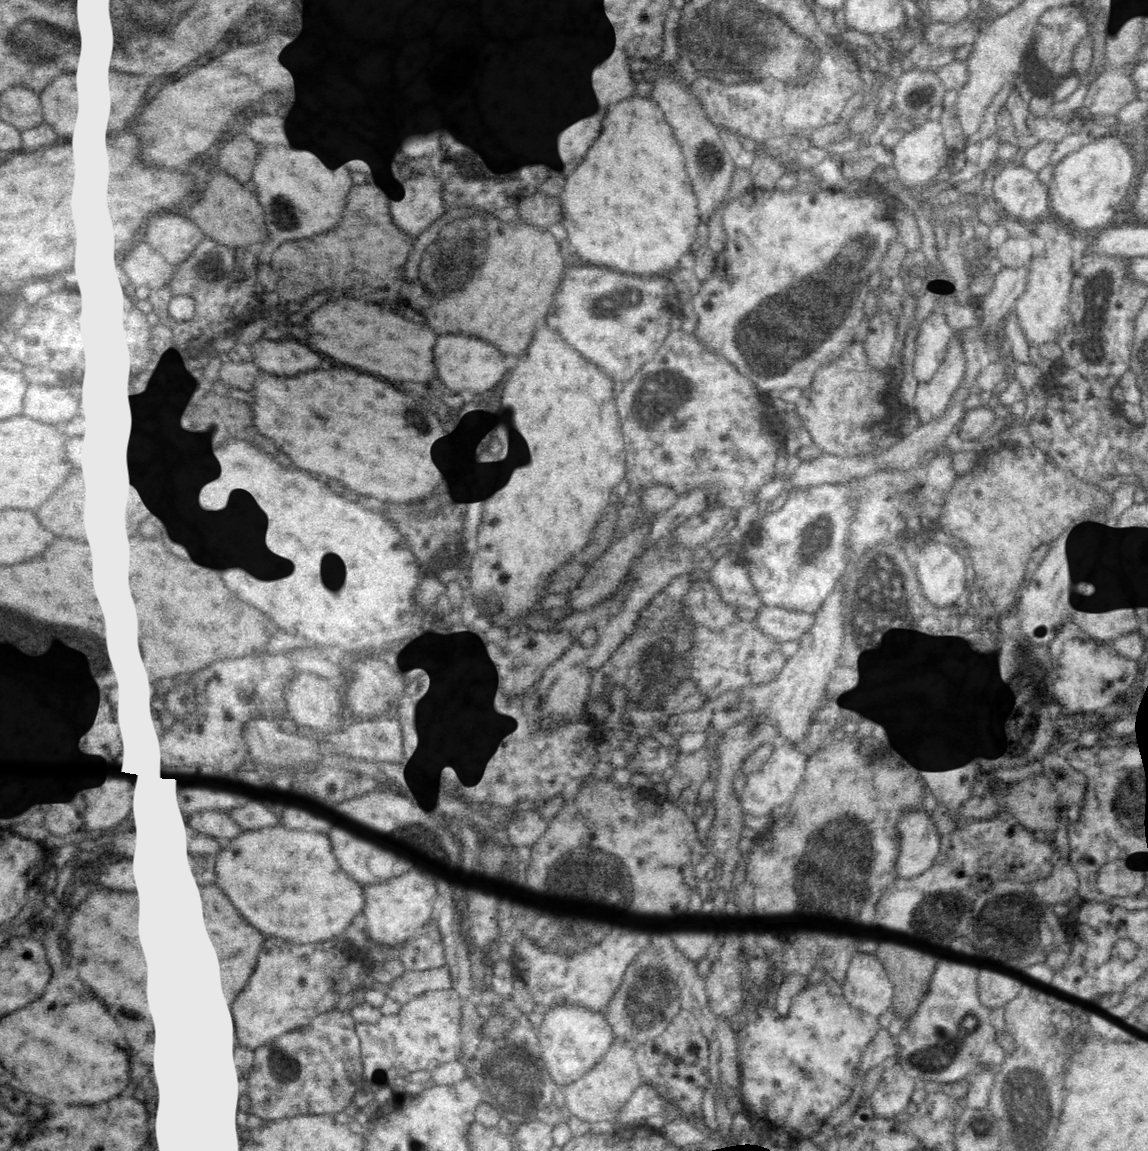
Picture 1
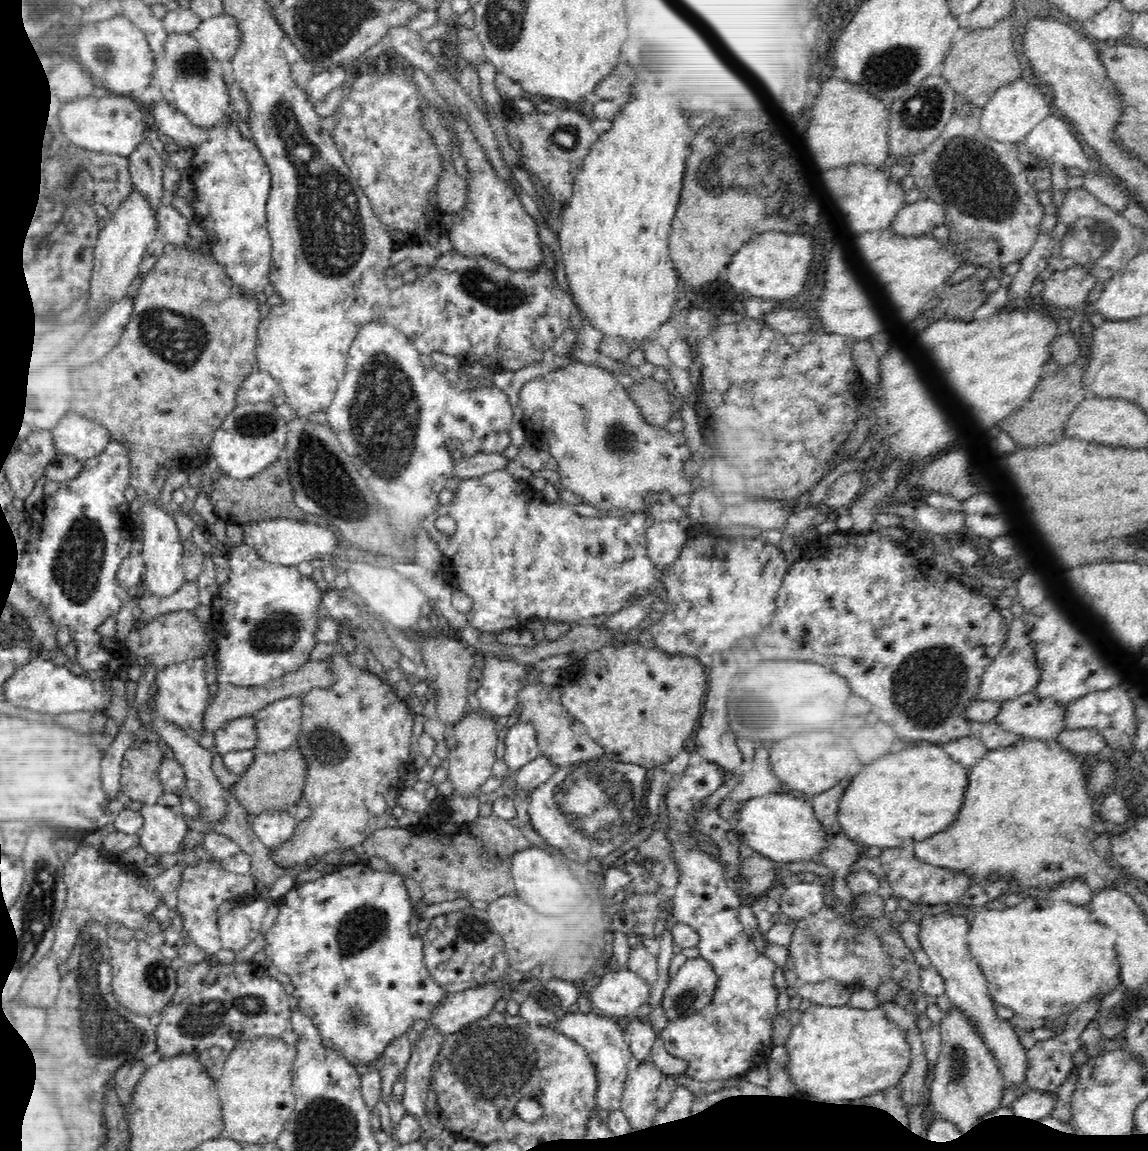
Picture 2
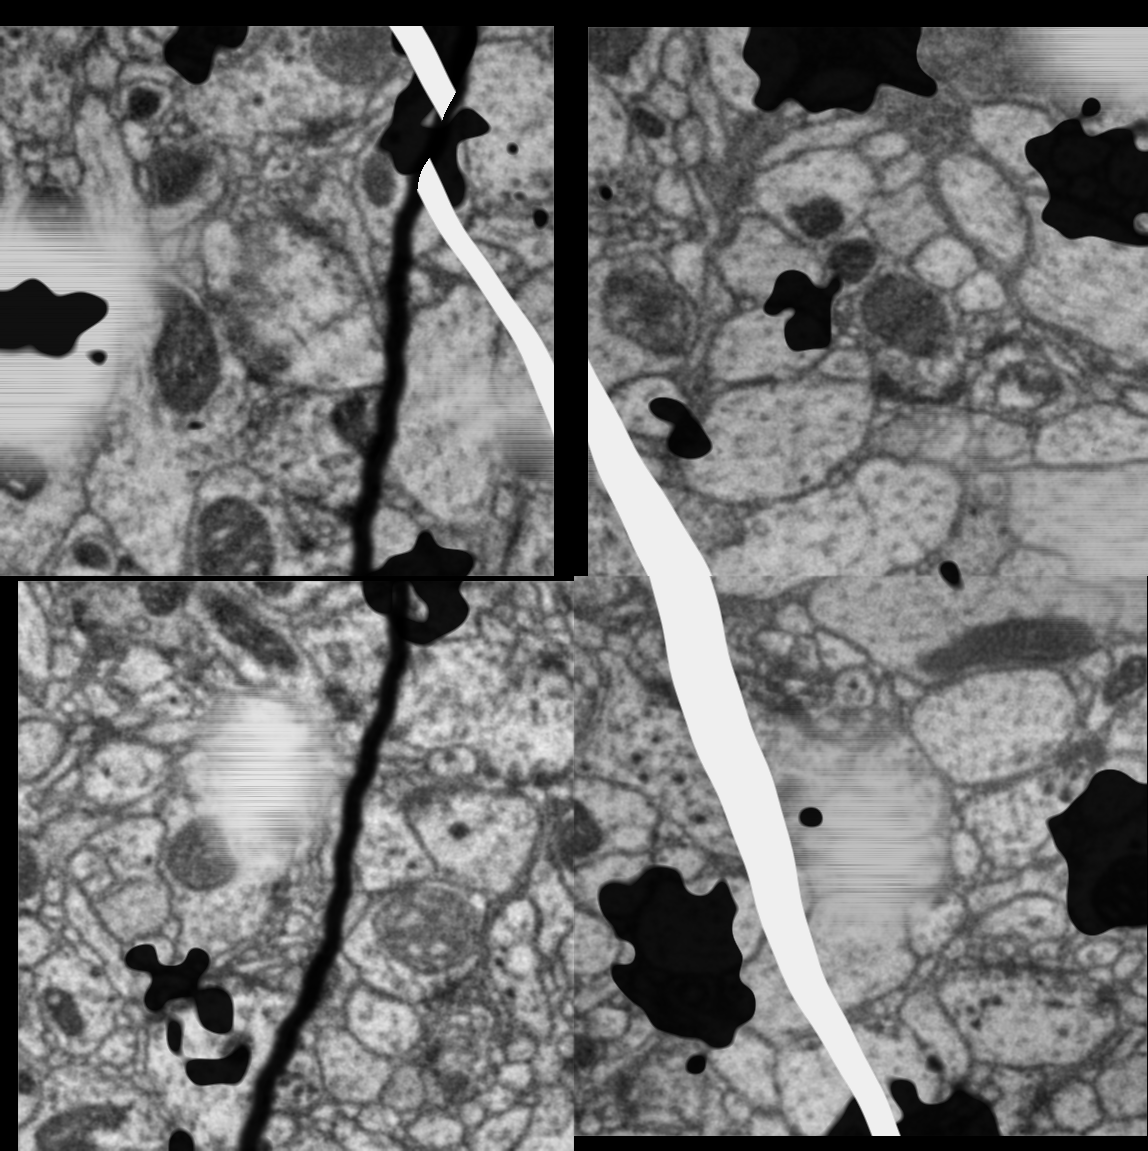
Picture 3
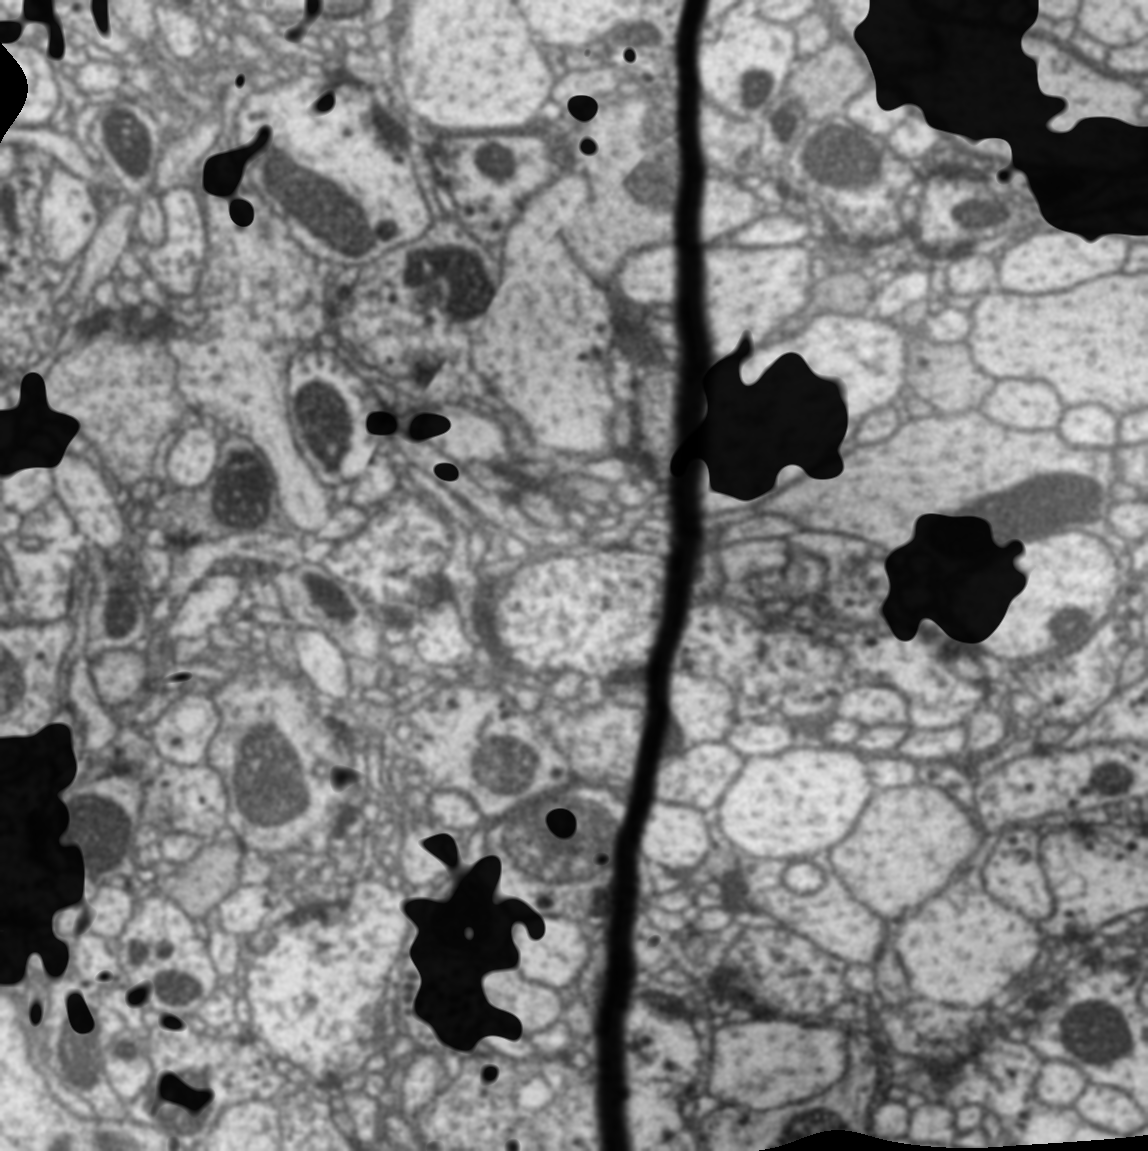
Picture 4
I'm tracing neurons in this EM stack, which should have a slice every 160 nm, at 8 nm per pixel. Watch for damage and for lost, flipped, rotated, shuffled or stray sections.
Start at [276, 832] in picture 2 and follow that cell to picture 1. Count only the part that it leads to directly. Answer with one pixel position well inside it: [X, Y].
[866, 985]

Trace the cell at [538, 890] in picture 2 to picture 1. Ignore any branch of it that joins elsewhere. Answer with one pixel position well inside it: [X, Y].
[574, 1042]

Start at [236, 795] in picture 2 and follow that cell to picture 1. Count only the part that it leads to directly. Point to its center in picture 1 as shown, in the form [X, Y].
[911, 960]

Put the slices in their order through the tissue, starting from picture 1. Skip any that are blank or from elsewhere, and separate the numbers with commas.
1, 4, 3, 2

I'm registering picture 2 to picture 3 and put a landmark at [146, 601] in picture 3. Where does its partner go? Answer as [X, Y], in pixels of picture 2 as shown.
[266, 486]

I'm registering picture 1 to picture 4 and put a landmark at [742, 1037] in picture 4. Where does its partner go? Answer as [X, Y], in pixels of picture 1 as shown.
[332, 1129]

